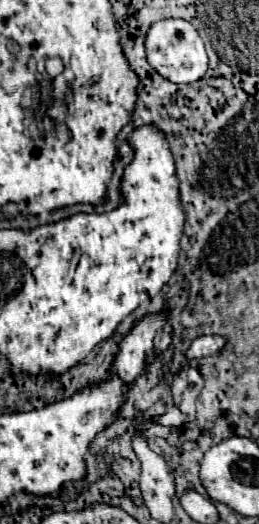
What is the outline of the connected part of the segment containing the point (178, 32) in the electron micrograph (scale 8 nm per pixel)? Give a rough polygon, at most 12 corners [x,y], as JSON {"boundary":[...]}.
{"boundary":[[184,19],[146,35],[148,63],[172,83],[204,77],[208,57]]}

